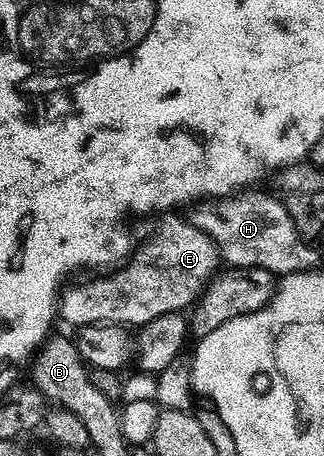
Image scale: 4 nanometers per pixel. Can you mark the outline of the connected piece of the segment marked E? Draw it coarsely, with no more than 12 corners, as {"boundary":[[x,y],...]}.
{"boundary":[[165,212],[116,270],[61,292],[72,327],[189,308],[218,248]]}

